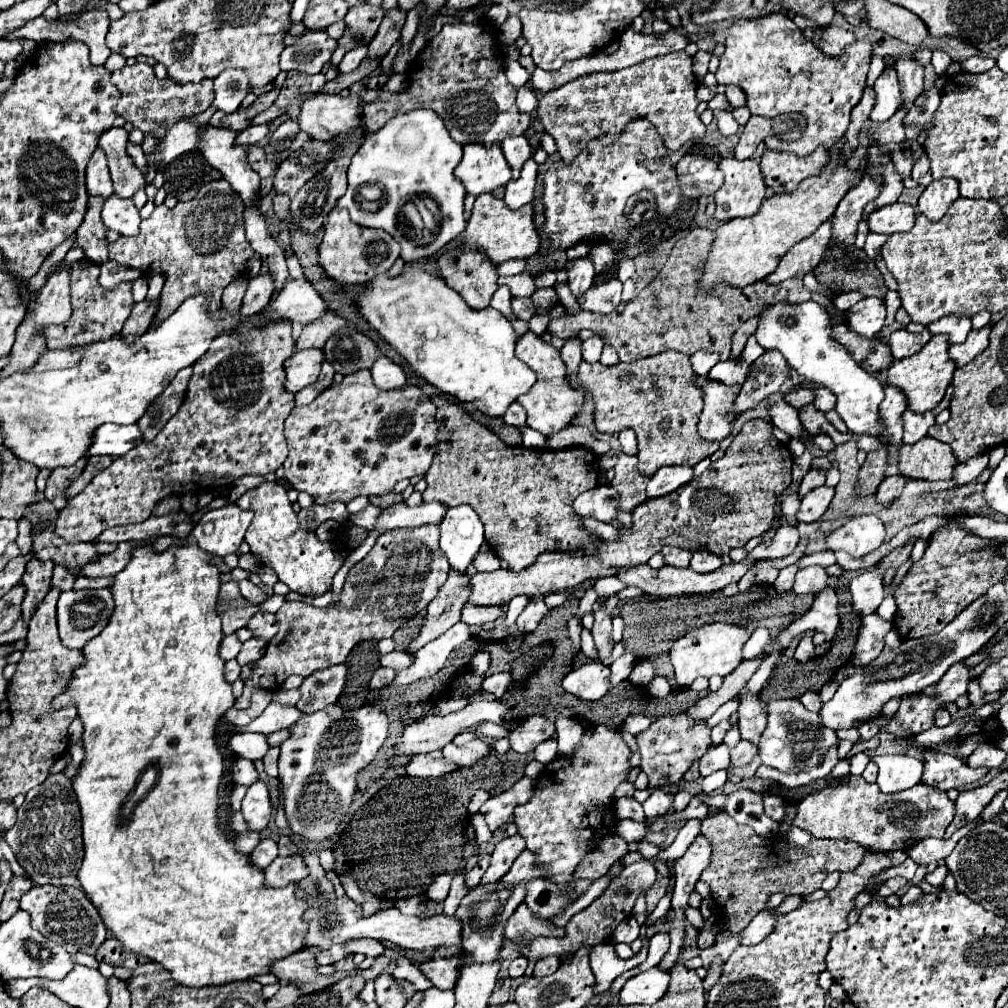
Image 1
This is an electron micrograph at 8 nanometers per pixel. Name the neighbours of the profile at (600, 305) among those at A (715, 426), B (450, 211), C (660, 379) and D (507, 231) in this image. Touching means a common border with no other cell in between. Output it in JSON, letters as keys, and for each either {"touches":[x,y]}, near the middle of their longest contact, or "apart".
{"A":"apart","B":"apart","C":"apart","D":"apart"}

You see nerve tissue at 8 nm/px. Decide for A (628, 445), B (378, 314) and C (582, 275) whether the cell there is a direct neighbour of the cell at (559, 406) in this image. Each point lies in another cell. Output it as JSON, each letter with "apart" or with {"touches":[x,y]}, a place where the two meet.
{"A":"apart","B":{"touches":[528,366]},"C":"apart"}

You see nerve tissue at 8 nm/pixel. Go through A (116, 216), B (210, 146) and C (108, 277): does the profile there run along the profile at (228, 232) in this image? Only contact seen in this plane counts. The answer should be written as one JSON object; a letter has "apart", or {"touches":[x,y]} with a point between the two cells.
{"A":{"touches":[134,235]},"B":{"touches":[234,191]},"C":{"touches":[125,266]}}

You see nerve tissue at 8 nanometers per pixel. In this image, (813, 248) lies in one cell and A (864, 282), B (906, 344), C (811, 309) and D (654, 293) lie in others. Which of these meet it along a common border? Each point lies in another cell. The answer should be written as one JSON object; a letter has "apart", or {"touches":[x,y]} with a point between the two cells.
{"A":{"touches":[821,256]},"B":"apart","C":"apart","D":{"touches":[777,283]}}

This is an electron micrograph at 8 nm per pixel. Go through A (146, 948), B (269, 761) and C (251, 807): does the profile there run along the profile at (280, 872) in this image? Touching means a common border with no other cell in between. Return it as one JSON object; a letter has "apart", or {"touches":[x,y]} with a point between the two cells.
{"A":{"touches":[275,887]},"B":"apart","C":"apart"}

